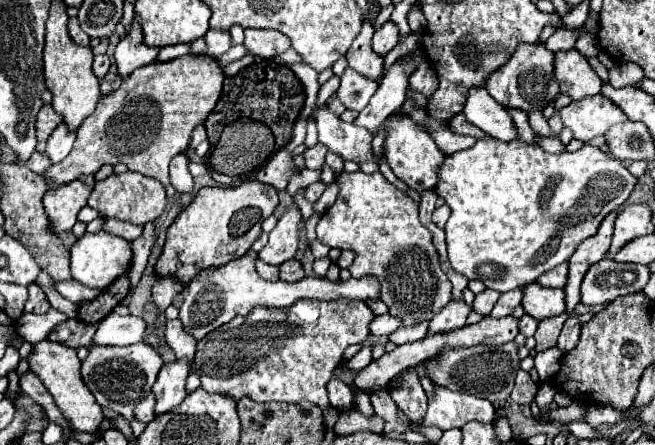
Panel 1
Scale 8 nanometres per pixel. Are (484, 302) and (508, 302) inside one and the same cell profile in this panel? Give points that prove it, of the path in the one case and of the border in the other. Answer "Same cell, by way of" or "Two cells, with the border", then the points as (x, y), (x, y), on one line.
Two cells, with the border (489, 316), (491, 310), (493, 310), (493, 308), (495, 307), (497, 300), (499, 300), (499, 298), (501, 297), (501, 293)

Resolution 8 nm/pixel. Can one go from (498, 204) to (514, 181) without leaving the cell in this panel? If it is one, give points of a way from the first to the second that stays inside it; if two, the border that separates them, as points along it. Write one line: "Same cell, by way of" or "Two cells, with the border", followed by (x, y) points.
Same cell, by way of (509, 193)

